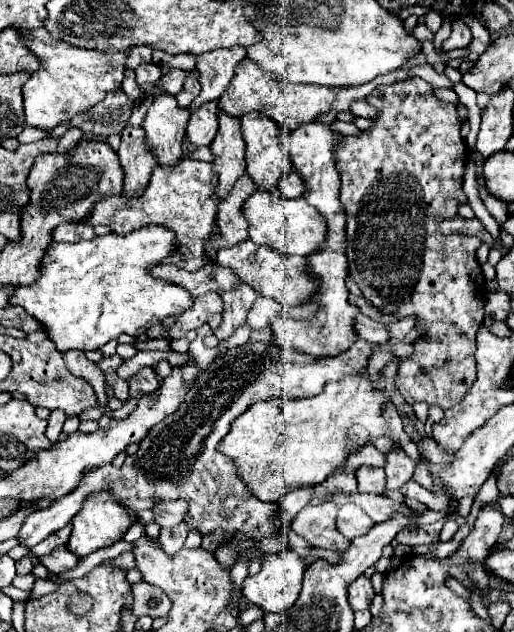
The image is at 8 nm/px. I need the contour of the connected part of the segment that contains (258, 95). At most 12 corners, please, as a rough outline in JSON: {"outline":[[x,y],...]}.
{"outline":[[252,59],[238,65],[218,107],[282,129],[316,121],[334,93],[280,81]]}

